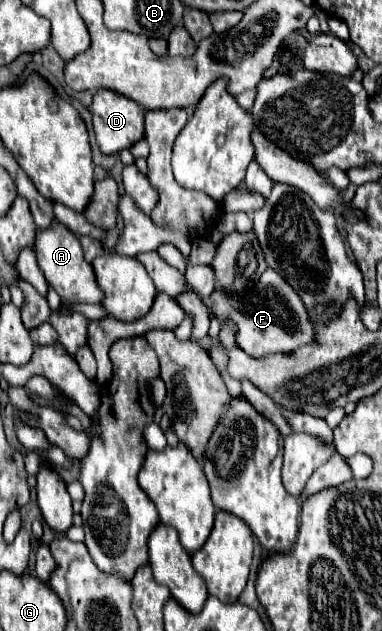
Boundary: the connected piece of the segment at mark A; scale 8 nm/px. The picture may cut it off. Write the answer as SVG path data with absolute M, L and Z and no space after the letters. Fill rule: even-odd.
M54 221L52 227L42 229L36 237L34 253L46 275L48 285L52 289L56 289L56 293L62 297L62 301L68 301L68 303L100 303L102 301L104 295L96 283L92 265L86 263L86 259L82 255L82 245L80 245L78 237L72 231L68 231L64 225L58 225Z

